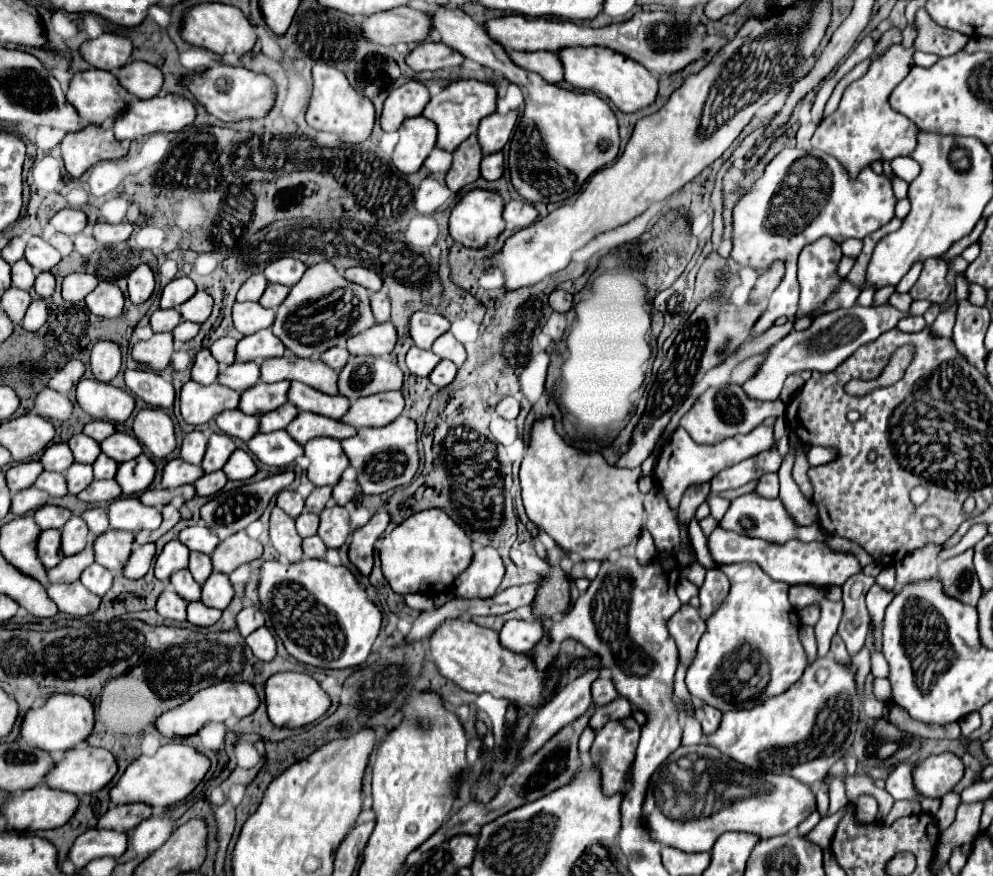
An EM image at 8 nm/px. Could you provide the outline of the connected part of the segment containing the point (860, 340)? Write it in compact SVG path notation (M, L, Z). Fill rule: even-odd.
M854 304L852 308L838 308L832 312L824 312L812 320L812 326L806 330L792 330L788 336L778 340L764 356L758 372L742 384L744 392L752 400L776 400L778 392L786 376L798 374L802 370L818 370L818 372L832 372L838 364L842 364L850 354L858 350L858 346L876 340L882 332L894 328L898 320L906 314L892 308L890 304L884 306L860 306Z

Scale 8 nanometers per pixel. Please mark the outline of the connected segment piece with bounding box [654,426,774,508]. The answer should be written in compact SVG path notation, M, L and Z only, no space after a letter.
M758 426L754 428L750 434L744 434L744 436L732 436L732 438L726 438L718 444L712 444L712 446L702 446L702 444L696 444L690 434L684 430L684 428L678 428L672 438L664 444L662 448L662 454L658 456L658 464L656 464L656 470L654 470L654 478L656 482L660 484L660 488L664 490L666 498L668 498L668 504L670 508L676 508L680 504L680 498L684 494L684 490L692 484L702 484L702 482L708 482L712 480L720 470L724 468L730 468L732 464L738 464L750 456L756 456L768 448L772 448L774 444L774 436L772 436L772 426Z

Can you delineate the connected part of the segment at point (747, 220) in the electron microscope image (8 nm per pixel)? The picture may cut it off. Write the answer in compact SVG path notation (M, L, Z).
M784 148L766 166L762 178L738 200L732 212L734 248L730 258L746 268L758 270L770 266L770 260L784 260L786 272L772 292L768 310L756 322L756 332L768 330L776 318L792 318L798 312L798 280L796 260L806 244L812 244L820 236L830 236L836 242L846 238L864 238L894 218L896 196L892 182L884 174L876 174L872 168L864 168L856 180L852 180L840 162L820 150L798 152L798 148Z

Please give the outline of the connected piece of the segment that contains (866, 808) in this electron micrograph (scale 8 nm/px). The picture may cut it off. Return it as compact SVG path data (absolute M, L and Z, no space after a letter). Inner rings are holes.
M860 796L856 802L856 818L860 822L872 822L878 816L878 804L872 796Z

